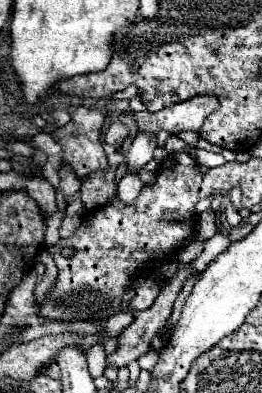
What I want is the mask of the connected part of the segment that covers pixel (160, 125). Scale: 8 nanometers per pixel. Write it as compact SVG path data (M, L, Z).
M210 93L210 95L196 95L192 99L186 99L182 103L170 105L158 113L150 113L150 111L142 111L136 113L136 121L140 131L170 131L172 135L180 133L180 131L200 131L204 119L214 113L218 109L218 99Z

